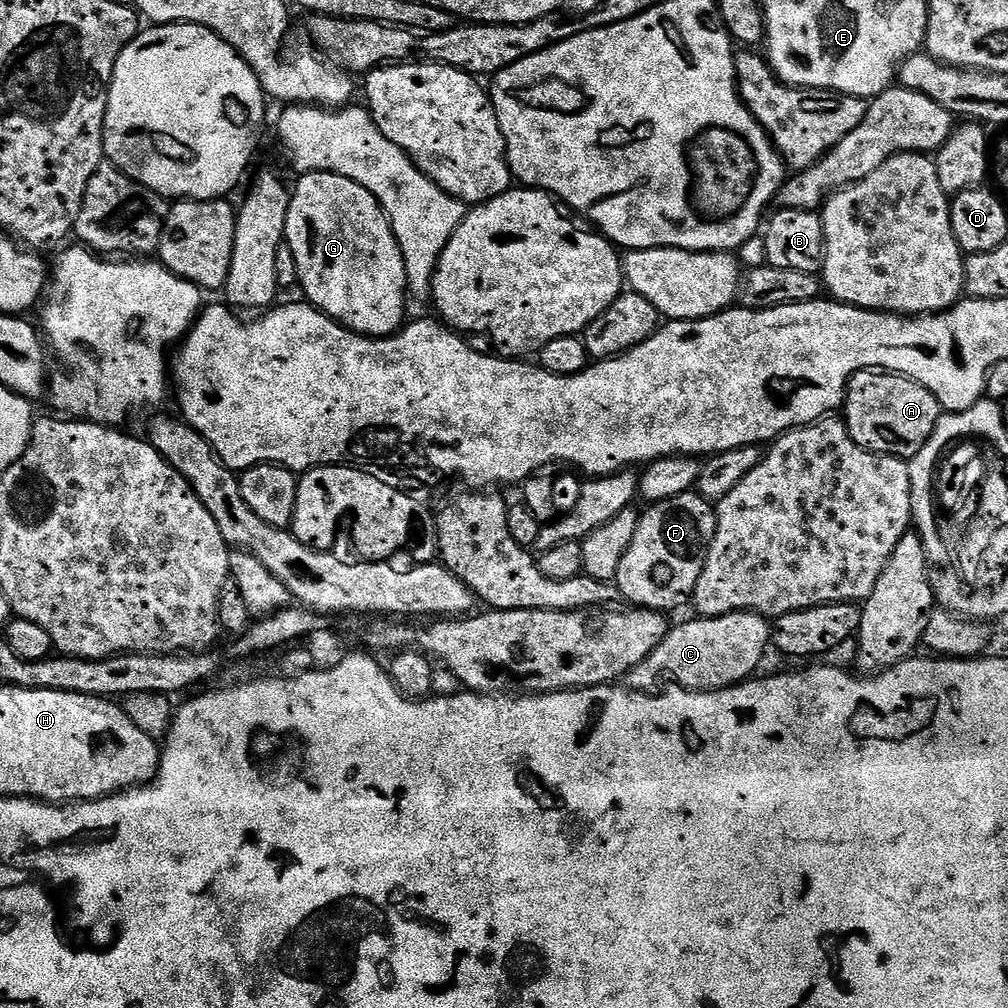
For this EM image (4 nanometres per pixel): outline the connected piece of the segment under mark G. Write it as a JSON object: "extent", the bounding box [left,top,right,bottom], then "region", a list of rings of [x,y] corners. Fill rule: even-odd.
{"extent":[284,172,409,338],"region":[[[305,172],[299,179],[296,188],[294,184],[290,192],[284,239],[294,254],[294,262],[298,262],[298,288],[299,291],[304,291],[303,299],[313,308],[326,313],[327,316],[332,317],[339,324],[343,324],[351,332],[358,332],[361,336],[379,338],[399,332],[406,320],[406,317],[404,317],[404,296],[409,295],[406,262],[402,262],[402,250],[394,238],[394,230],[390,226],[388,216],[381,208],[380,203],[374,198],[374,194],[370,194],[370,190],[358,186],[358,182],[354,182],[350,178],[342,178],[333,172]]]}

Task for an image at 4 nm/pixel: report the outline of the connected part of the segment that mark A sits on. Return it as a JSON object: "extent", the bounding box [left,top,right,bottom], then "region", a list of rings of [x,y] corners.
{"extent":[842,370,941,461],"region":[[[869,370],[853,376],[842,405],[842,419],[858,446],[868,452],[897,456],[906,461],[916,456],[922,446],[926,446],[941,415],[938,398],[934,398],[926,386],[908,376],[883,370]]]}

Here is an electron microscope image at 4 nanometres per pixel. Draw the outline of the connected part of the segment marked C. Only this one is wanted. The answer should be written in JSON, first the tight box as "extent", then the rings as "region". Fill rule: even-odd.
{"extent":[626,612,772,693],"region":[[[731,612],[725,616],[706,616],[688,620],[685,624],[669,627],[666,638],[654,646],[654,650],[645,660],[638,662],[634,670],[626,677],[627,687],[633,692],[651,693],[663,676],[669,676],[673,685],[694,692],[718,692],[722,688],[732,688],[735,684],[743,684],[745,680],[757,675],[756,667],[764,660],[764,655],[770,652],[772,642],[772,624],[769,617],[759,616],[757,612]]]}

